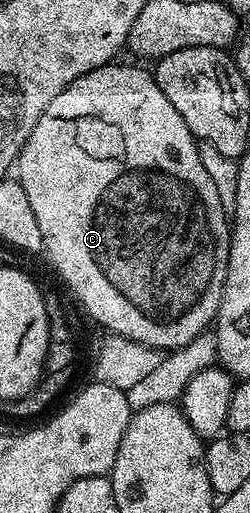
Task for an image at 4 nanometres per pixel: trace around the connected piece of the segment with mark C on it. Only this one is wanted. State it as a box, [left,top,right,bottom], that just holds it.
[16,62,232,350]

